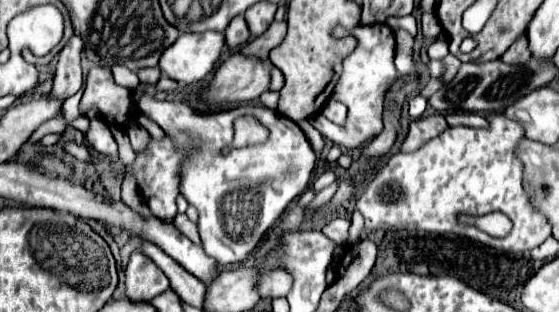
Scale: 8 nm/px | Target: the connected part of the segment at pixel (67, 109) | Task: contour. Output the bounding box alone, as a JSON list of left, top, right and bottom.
[61,85,85,125]

